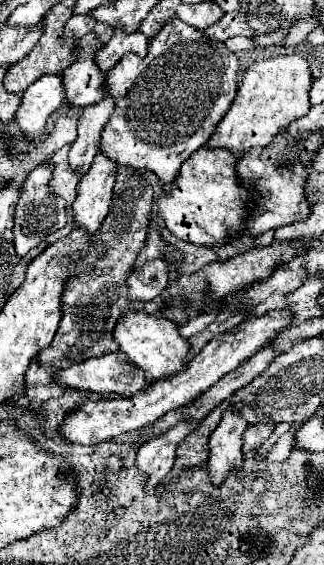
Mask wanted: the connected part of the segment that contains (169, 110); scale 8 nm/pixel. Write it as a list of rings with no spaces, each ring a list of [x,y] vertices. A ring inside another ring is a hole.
[[[180,18],[170,20],[158,36],[150,40],[150,48],[146,34],[124,34],[116,30],[96,60],[102,70],[108,72],[112,68],[106,88],[116,100],[114,114],[102,132],[100,152],[116,164],[148,168],[164,184],[174,182],[182,162],[210,140],[238,90],[240,62],[236,54],[230,52],[224,42],[206,38],[202,30],[188,26]]]

